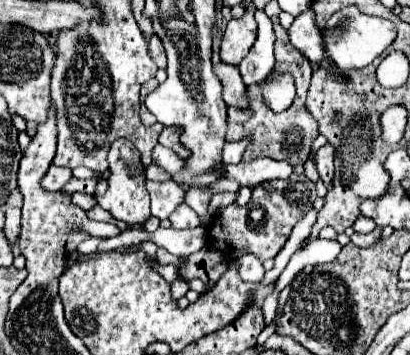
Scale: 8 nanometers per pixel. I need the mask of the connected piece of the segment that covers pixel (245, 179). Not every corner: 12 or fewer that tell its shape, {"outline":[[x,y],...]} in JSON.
{"outline":[[269,157],[223,165],[225,179],[255,187],[291,175],[287,161]]}

